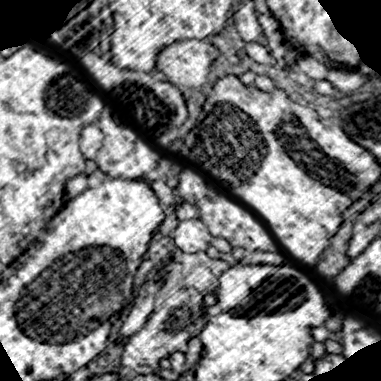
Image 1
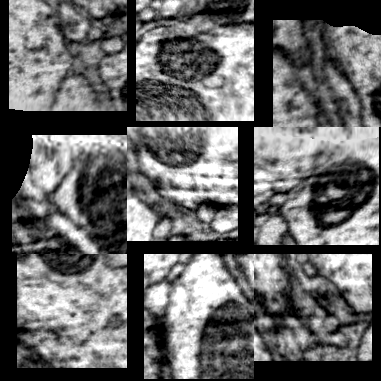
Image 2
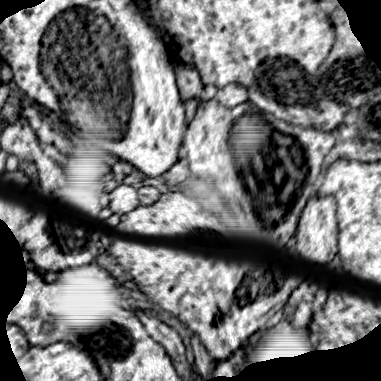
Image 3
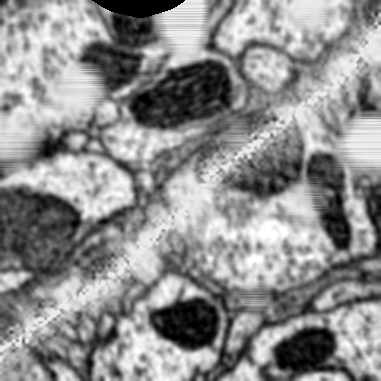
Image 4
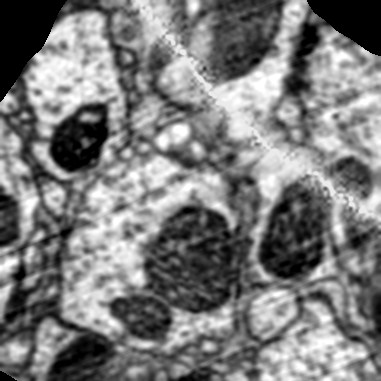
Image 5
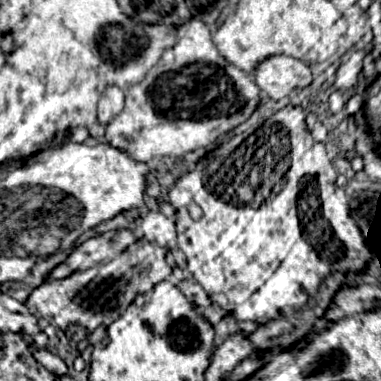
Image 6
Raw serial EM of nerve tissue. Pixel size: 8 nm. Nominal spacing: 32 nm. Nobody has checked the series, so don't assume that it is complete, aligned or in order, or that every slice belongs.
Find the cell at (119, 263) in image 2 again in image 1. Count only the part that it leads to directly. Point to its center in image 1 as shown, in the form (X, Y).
(91, 139)

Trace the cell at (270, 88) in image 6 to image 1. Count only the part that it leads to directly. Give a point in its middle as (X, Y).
(187, 64)

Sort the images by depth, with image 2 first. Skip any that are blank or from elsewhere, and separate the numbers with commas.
2, 5, 3, 4, 1, 6

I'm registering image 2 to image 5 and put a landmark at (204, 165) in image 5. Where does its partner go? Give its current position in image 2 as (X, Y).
(193, 203)

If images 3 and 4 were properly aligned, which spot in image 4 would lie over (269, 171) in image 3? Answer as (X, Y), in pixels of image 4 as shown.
(185, 97)

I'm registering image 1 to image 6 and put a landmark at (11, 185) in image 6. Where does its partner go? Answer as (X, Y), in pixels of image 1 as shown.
(46, 268)

